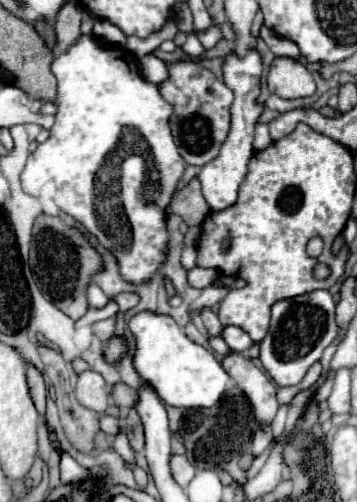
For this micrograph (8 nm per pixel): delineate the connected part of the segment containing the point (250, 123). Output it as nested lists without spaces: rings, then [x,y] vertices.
[[[257,50],[249,52],[243,60],[239,60],[235,54],[229,54],[223,64],[223,74],[225,74],[225,84],[235,94],[235,100],[231,106],[231,132],[229,132],[219,156],[215,160],[211,160],[209,164],[205,164],[199,172],[203,196],[213,212],[221,212],[235,204],[239,184],[243,182],[243,178],[247,174],[247,162],[253,156],[253,148],[251,148],[253,126],[257,124],[259,114],[263,112],[263,108],[257,104],[259,78],[261,78],[261,56],[257,54]]]

